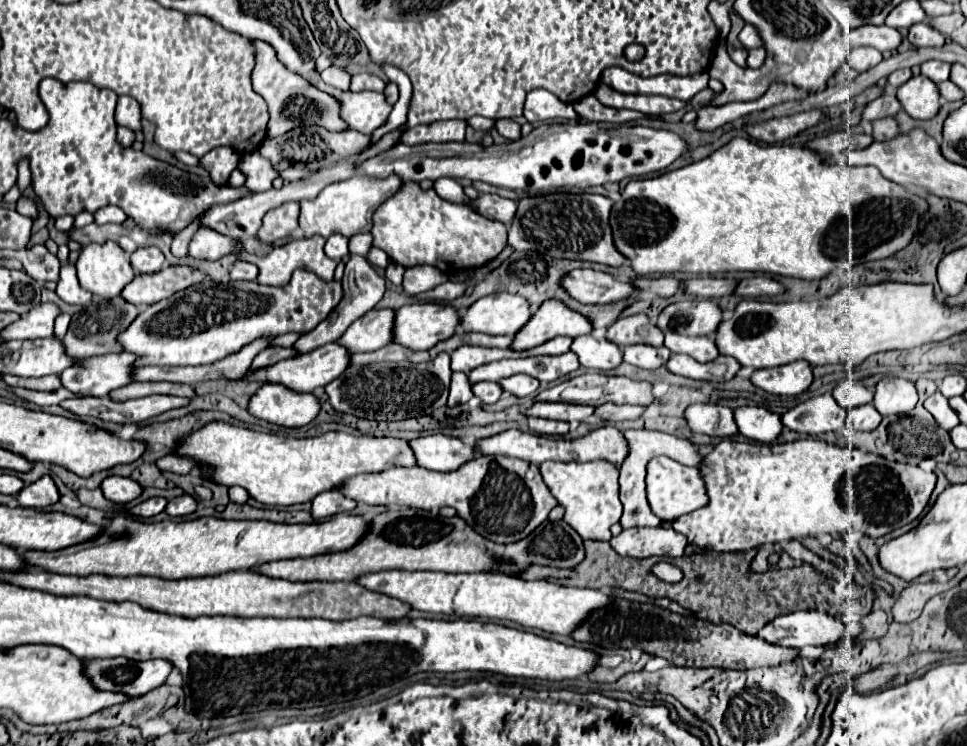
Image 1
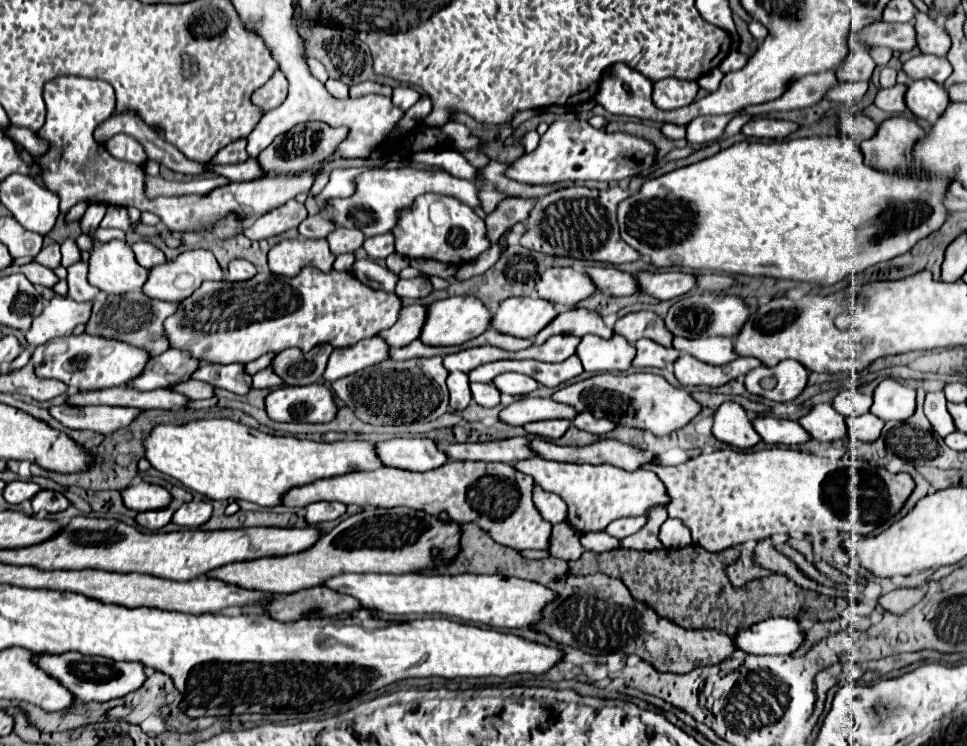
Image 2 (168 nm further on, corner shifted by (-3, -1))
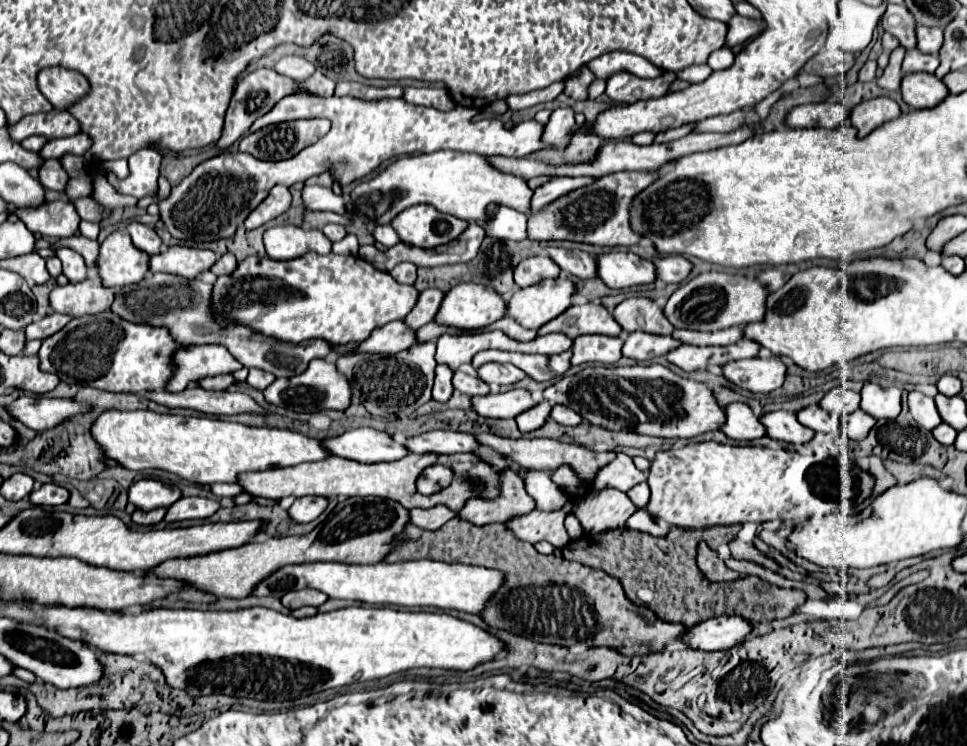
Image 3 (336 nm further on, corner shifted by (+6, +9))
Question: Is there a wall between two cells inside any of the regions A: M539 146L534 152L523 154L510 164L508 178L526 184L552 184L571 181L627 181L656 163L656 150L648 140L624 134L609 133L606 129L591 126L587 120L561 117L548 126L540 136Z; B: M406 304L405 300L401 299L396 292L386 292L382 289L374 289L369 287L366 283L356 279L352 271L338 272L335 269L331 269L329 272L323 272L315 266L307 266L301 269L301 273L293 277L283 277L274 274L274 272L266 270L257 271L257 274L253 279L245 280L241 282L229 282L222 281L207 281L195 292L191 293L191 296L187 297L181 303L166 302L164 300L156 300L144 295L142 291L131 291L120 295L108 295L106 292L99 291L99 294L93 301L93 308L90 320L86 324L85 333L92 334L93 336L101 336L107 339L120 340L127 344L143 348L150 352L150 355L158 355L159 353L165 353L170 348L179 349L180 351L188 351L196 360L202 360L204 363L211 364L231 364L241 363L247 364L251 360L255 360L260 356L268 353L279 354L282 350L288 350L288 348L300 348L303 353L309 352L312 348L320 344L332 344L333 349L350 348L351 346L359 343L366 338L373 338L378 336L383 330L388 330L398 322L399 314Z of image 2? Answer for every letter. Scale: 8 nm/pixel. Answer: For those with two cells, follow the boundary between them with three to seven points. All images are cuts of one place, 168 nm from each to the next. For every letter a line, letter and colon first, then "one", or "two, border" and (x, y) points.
A: one
B: two, border (180, 303), (174, 312), (163, 321), (163, 333), (168, 339), (170, 347)

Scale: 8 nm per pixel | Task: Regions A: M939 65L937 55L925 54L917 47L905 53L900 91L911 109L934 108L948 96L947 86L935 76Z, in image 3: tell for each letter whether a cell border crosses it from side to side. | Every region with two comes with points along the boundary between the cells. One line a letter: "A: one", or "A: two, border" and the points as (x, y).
A: two, border (903, 73), (912, 71), (934, 73)

